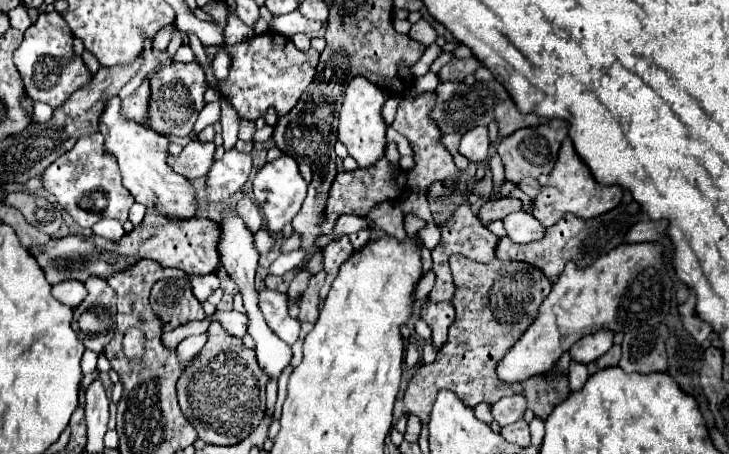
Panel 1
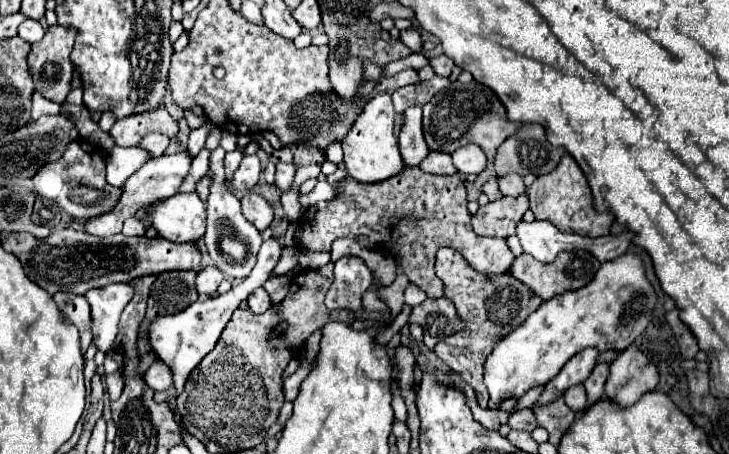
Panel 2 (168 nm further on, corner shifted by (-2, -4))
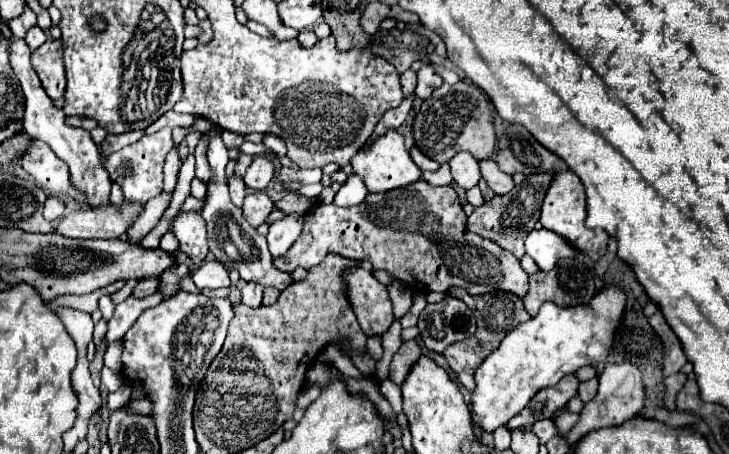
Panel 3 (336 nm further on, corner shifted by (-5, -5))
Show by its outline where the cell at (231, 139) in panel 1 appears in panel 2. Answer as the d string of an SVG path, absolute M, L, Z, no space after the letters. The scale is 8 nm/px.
M227 152L227 156L225 156L225 172L227 172L227 178L231 178L231 174L237 170L241 158L243 158L243 152Z

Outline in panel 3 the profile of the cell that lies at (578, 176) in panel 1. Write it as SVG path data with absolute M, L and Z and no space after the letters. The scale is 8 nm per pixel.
M570 169L558 171L556 177L554 177L554 183L550 185L550 189L548 189L546 197L544 197L540 223L542 223L544 229L550 229L550 231L558 233L560 237L564 237L570 245L574 245L576 251L580 251L582 255L596 261L596 259L604 257L604 253L606 253L608 235L602 229L586 229L584 219L586 219L586 197L584 197L582 181Z

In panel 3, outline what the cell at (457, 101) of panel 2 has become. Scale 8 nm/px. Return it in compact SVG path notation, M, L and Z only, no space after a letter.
M460 81L456 85L442 85L422 101L420 111L412 121L414 145L420 153L438 163L448 163L460 151L472 153L478 161L488 159L496 147L492 109L490 99L472 83Z

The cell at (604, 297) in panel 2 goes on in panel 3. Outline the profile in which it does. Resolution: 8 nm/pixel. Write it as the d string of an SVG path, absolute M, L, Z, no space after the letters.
M606 287L590 303L578 307L564 309L554 303L544 303L534 319L514 327L502 339L500 347L476 369L476 391L470 399L474 425L492 433L516 417L540 389L554 387L564 375L584 365L606 361L624 307L626 293L618 287Z

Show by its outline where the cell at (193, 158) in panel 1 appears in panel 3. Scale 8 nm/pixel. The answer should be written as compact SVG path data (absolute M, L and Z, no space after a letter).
M124 201L118 211L114 205L102 209L82 209L60 219L54 233L68 239L116 239L126 233L144 207Z

